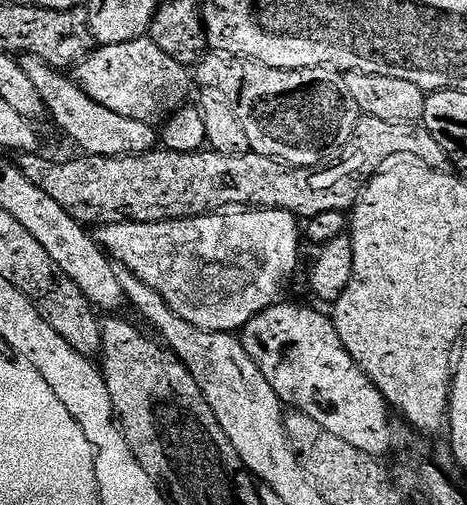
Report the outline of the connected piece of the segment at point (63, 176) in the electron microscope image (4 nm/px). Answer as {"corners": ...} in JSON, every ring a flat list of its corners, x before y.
{"corners":[[365,116,359,120,356,137,349,139,344,154,333,165,323,167,297,167,251,151,244,154,179,153,163,147,139,155,80,155,77,161,68,162,51,161,43,157,43,152,37,151,19,154,18,164,34,187,46,191,66,215,85,227,113,221,203,217,206,213,224,211,229,207,279,207,292,210,300,219,323,217,339,214,342,209,351,210,368,180,385,163,402,155,409,153,431,169,444,169,449,164,438,139,419,124,411,121,394,123]]}

